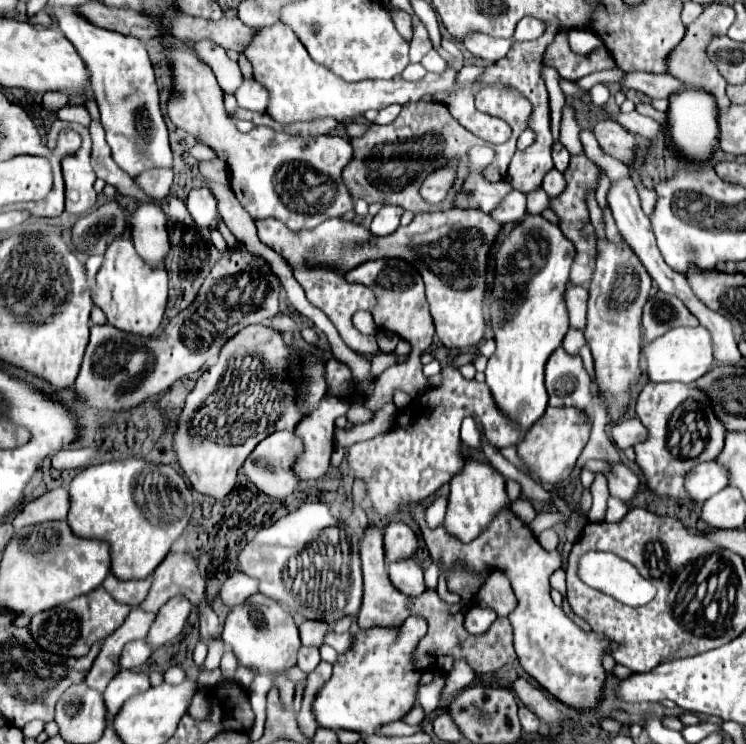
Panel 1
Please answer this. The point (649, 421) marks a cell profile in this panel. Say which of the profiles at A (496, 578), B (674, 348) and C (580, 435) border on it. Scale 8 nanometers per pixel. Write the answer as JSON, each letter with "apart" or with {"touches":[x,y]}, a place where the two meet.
{"A":"apart","B":{"touches":[672,381]},"C":"apart"}

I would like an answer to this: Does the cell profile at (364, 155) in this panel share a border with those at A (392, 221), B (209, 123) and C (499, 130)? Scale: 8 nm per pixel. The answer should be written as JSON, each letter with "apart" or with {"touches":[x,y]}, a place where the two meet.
{"A":{"touches":[394,204]},"B":{"touches":[343,170]},"C":{"touches":[461,124]}}

